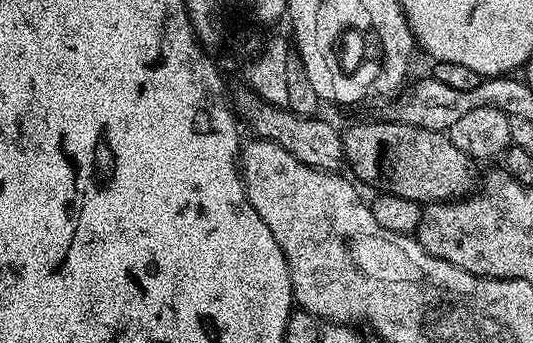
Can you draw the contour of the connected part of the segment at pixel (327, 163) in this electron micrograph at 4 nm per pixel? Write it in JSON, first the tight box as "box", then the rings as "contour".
{"box":[235,89,346,173],"contour":[[[242,89],[235,95],[235,110],[242,124],[248,127],[249,123],[254,136],[277,143],[283,149],[287,149],[291,157],[303,161],[303,165],[311,165],[320,171],[334,173],[340,172],[341,166],[346,166],[342,132],[338,129],[336,131],[331,124],[324,123],[321,117],[299,116],[285,107],[264,103],[254,91],[248,89]]]}

